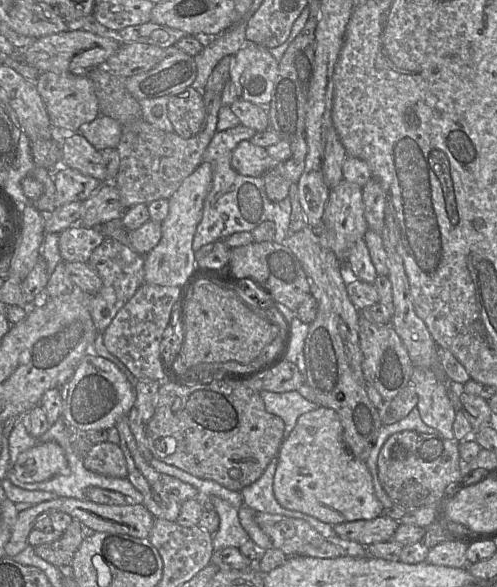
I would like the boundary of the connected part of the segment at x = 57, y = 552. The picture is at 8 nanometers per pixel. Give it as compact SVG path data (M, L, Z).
M72 520L58 540L35 546L34 551L55 567L71 565L73 555L83 539L83 524L78 520Z

